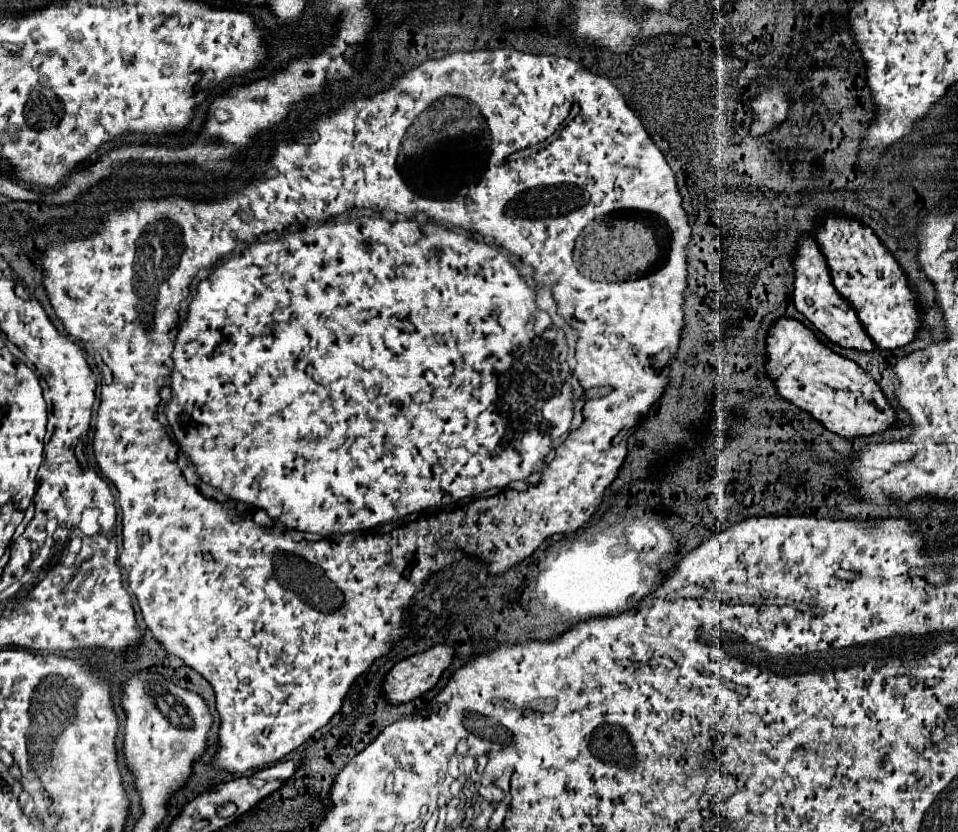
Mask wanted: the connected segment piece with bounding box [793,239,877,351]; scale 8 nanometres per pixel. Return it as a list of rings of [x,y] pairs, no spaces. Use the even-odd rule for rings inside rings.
[[[803,239],[797,247],[793,299],[795,299],[795,309],[799,313],[803,313],[809,319],[809,323],[813,327],[817,327],[831,343],[847,347],[847,349],[855,349],[855,351],[875,351],[877,349],[877,345],[871,341],[871,337],[869,337],[869,345],[867,345],[867,333],[865,333],[863,325],[859,329],[859,317],[857,317],[855,309],[833,287],[825,257],[813,239]]]

